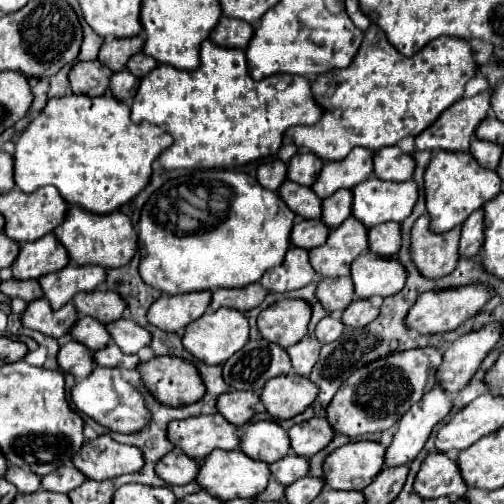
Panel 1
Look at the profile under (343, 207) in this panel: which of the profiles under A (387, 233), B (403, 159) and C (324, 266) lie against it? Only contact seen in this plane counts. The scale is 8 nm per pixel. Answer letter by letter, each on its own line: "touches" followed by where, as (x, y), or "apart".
A: apart
B: apart
C: touches (342, 222)

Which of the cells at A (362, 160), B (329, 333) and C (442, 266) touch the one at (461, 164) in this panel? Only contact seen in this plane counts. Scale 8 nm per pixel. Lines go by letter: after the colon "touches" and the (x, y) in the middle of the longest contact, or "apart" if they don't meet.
A: apart
B: apart
C: touches (439, 232)

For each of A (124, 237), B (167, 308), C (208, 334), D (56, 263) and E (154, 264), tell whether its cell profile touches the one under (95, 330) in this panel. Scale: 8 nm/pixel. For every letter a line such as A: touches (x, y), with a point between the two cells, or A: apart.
A: apart
B: apart
C: apart
D: apart
E: apart

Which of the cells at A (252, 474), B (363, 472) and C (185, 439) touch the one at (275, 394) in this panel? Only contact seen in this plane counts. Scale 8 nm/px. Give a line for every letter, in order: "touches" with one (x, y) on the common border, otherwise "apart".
A: apart
B: apart
C: apart

